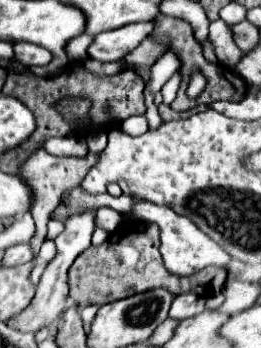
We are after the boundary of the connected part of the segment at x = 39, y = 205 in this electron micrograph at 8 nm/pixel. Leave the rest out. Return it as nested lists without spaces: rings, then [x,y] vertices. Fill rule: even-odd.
[[[38,150],[38,152],[22,166],[20,176],[30,184],[32,192],[34,192],[34,204],[32,204],[32,208],[30,208],[32,218],[34,218],[34,222],[36,222],[36,234],[34,234],[32,240],[30,240],[34,258],[38,256],[38,250],[40,250],[42,242],[46,240],[46,224],[48,224],[50,214],[54,212],[54,208],[58,208],[62,194],[64,194],[66,190],[70,190],[70,188],[76,188],[76,186],[80,184],[80,180],[86,178],[86,174],[90,172],[90,168],[98,162],[98,156],[100,156],[100,154],[88,152],[86,158],[56,158],[56,156],[48,154],[46,150]]]

